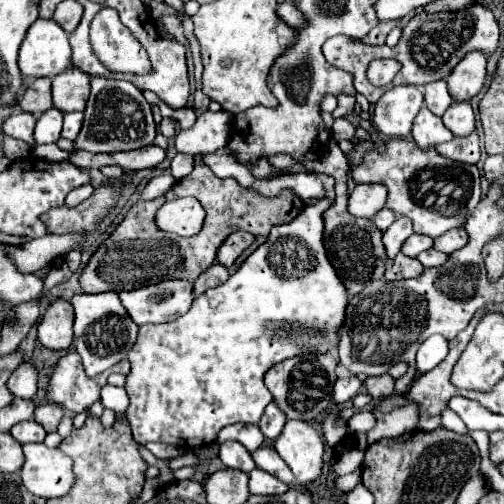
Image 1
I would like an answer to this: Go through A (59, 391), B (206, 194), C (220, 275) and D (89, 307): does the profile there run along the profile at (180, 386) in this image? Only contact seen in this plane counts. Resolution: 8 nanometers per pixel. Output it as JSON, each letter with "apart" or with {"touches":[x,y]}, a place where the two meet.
{"A":{"touches":[129,366]},"B":{"touches":[285,223]},"C":{"touches":[213,287]},"D":{"touches":[135,343]}}

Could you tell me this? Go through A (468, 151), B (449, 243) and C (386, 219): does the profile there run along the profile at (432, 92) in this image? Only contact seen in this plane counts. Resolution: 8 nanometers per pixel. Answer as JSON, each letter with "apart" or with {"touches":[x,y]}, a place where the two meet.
{"A":"apart","B":"apart","C":"apart"}

